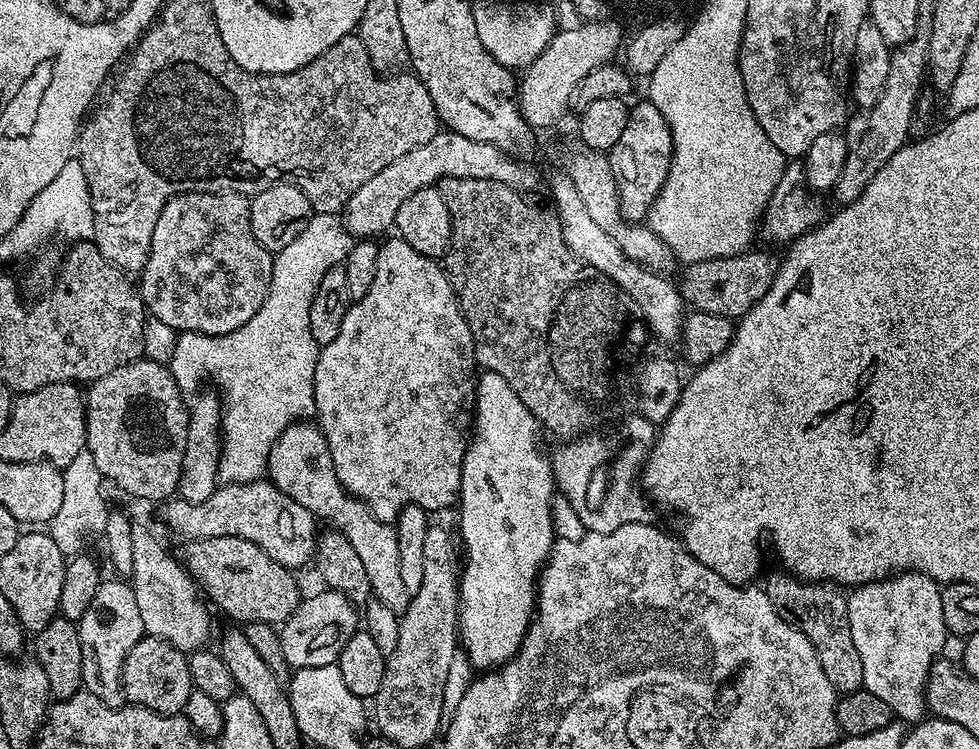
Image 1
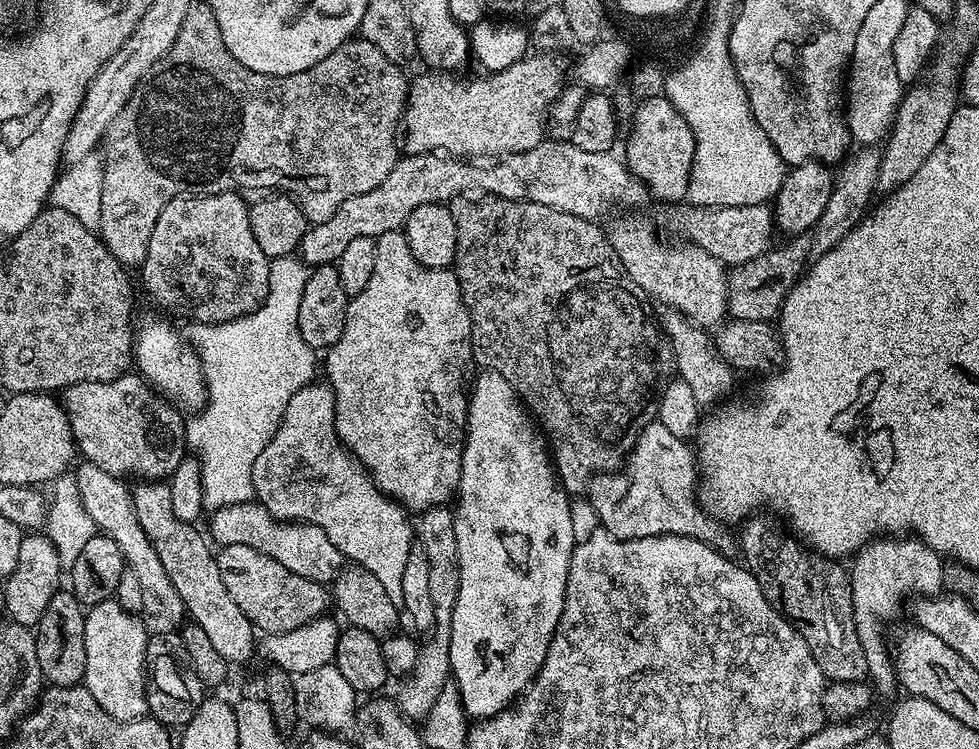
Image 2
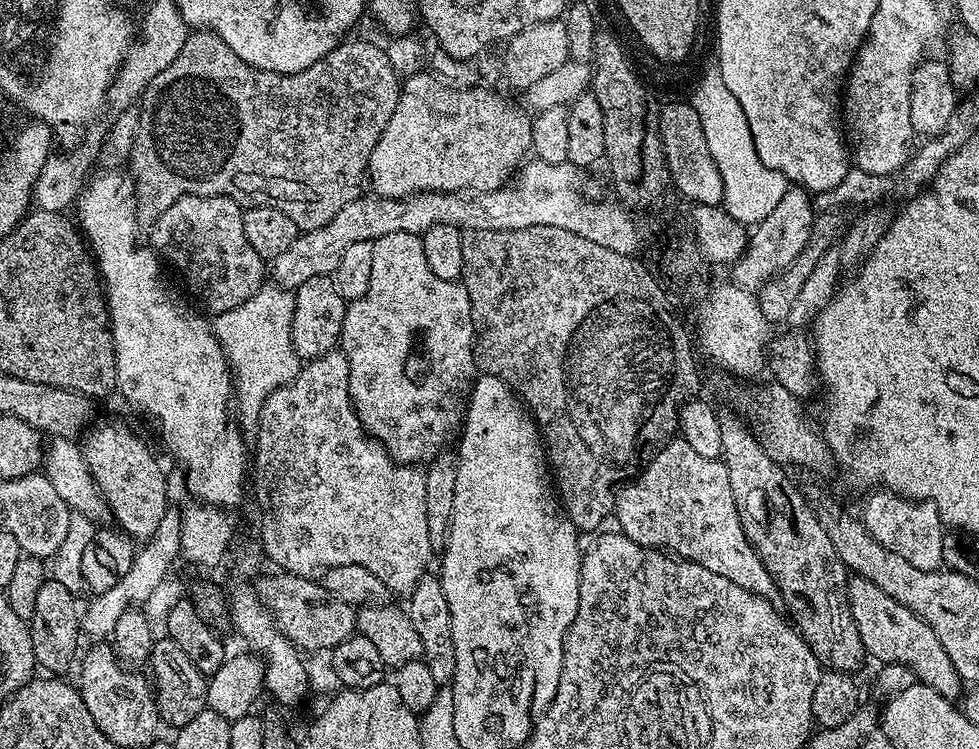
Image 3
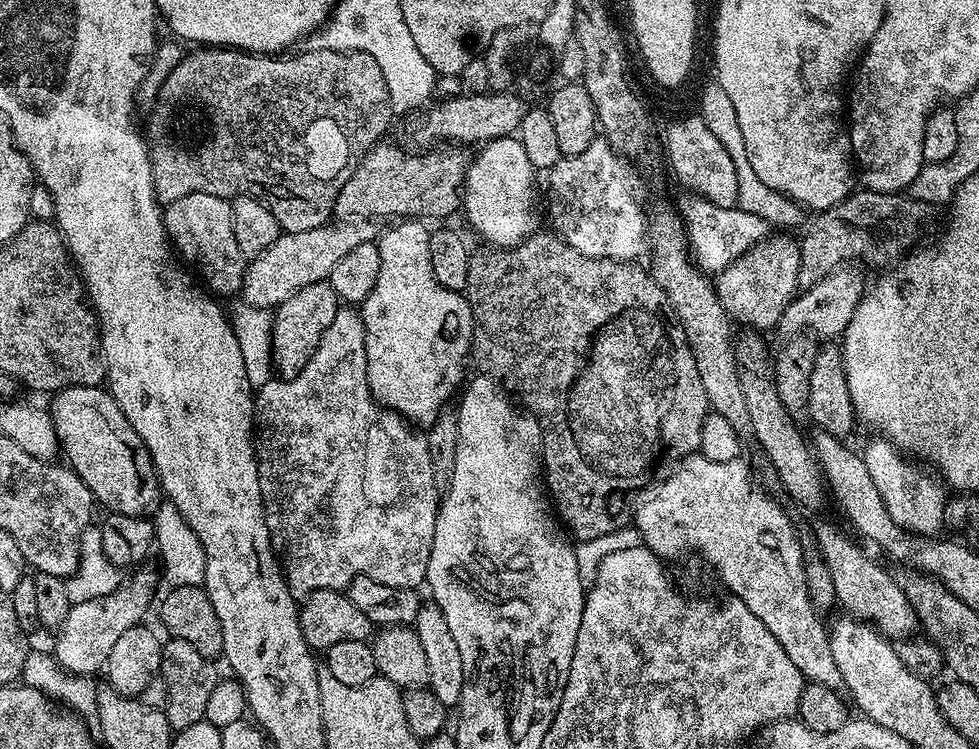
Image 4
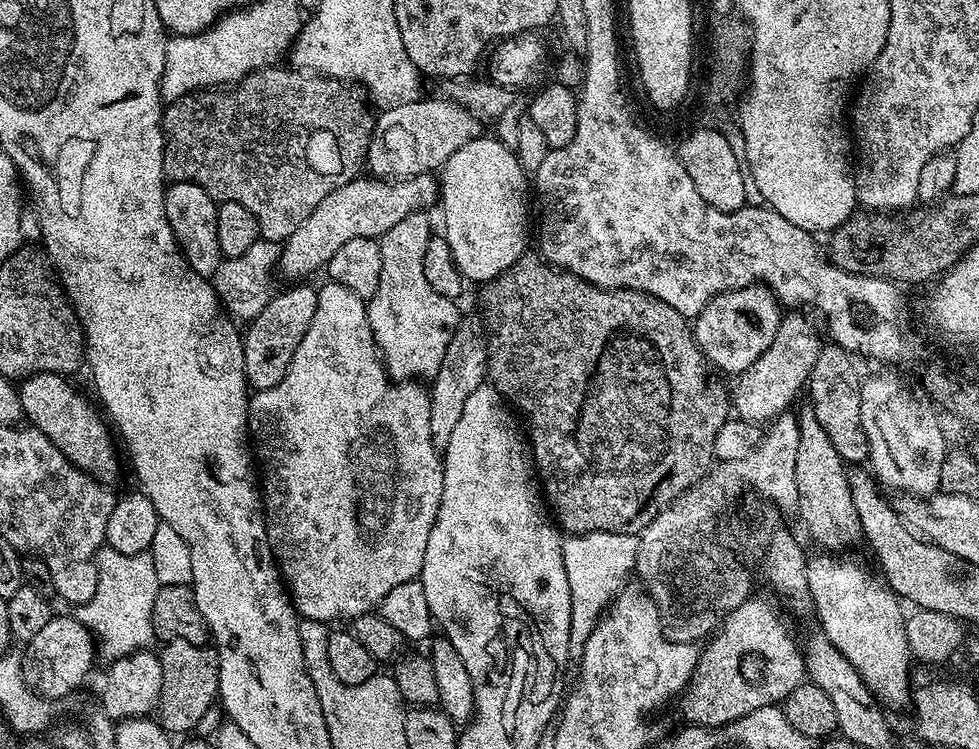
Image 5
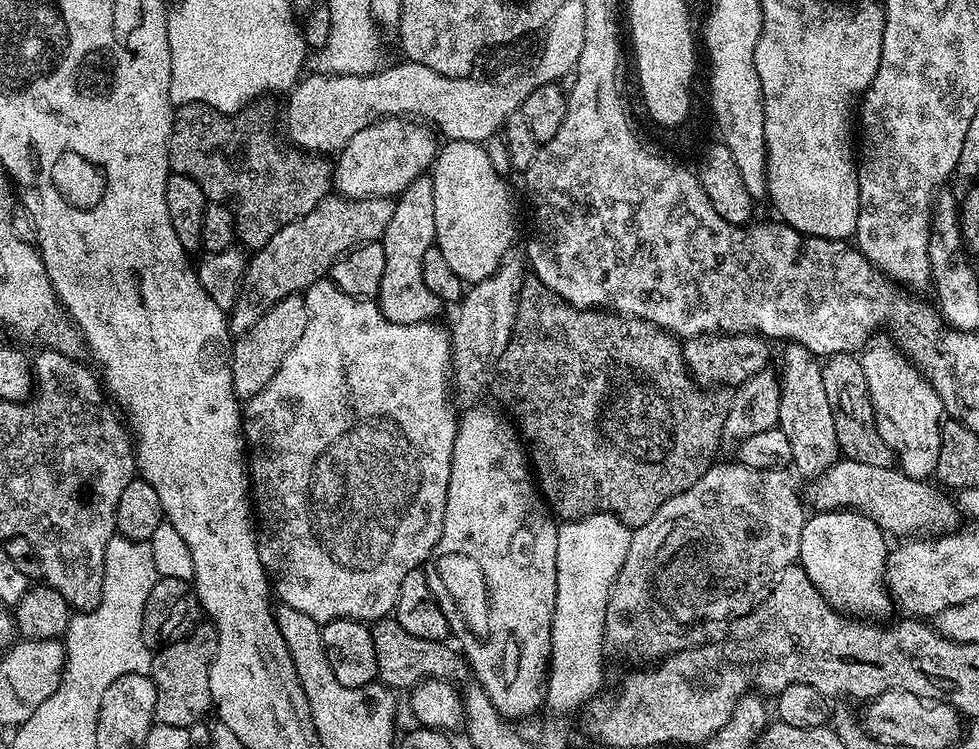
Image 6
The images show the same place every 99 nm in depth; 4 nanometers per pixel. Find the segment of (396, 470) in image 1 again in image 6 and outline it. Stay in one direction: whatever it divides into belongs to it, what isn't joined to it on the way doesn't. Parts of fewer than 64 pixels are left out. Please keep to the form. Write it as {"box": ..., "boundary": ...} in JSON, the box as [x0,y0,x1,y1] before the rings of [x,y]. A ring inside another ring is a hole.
{"box":[378,175,442,324],"boundary":[[[431,175],[418,177],[400,193],[394,203],[394,214],[386,226],[382,243],[386,250],[386,274],[382,274],[382,286],[378,303],[380,312],[390,322],[399,324],[422,324],[432,322],[442,308],[441,300],[426,287],[422,279],[422,258],[426,250],[436,243],[434,224],[434,186]]]}

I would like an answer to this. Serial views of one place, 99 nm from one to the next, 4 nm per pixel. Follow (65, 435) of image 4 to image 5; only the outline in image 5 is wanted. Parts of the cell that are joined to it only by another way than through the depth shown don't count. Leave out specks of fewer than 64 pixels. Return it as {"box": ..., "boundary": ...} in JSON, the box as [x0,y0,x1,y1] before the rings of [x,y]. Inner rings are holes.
{"box":[18,372,120,482],"boundary":[[[36,372],[33,376],[23,377],[19,381],[18,391],[27,423],[46,434],[46,438],[62,450],[71,464],[101,482],[112,482],[120,472],[120,456],[116,453],[117,441],[113,429],[101,409],[68,383],[72,382],[53,372]]]}

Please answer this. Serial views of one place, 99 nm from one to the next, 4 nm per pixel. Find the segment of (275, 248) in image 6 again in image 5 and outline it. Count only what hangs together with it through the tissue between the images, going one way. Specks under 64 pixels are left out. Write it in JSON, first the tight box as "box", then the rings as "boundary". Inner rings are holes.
{"box":[278,174,438,278],"boundary":[[[432,174],[409,176],[407,180],[367,179],[357,178],[346,182],[342,186],[338,186],[338,190],[326,194],[326,198],[322,198],[322,202],[318,202],[315,210],[300,223],[298,230],[294,230],[294,234],[288,236],[283,245],[278,256],[278,268],[281,273],[284,271],[288,276],[296,276],[292,278],[308,278],[311,272],[316,272],[319,268],[321,271],[328,265],[330,258],[334,258],[334,250],[340,249],[342,242],[350,242],[350,238],[362,238],[363,236],[379,238],[384,235],[386,230],[390,230],[390,226],[402,222],[402,218],[406,218],[406,214],[431,209],[431,204],[435,205],[438,200],[438,180]]]}

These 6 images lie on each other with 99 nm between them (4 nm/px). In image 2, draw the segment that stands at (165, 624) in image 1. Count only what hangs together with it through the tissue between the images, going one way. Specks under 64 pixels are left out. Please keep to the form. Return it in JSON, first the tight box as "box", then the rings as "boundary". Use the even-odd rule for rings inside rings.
{"box":[74,462,185,620],"boundary":[[[87,462],[77,463],[74,468],[78,498],[82,498],[82,506],[90,518],[94,518],[97,529],[103,535],[114,538],[118,542],[118,550],[122,550],[124,563],[133,576],[138,578],[142,588],[143,611],[152,616],[161,616],[164,620],[185,619],[184,603],[178,598],[178,590],[174,590],[174,582],[170,582],[162,562],[158,562],[158,554],[148,538],[146,532],[138,526],[138,518],[134,514],[132,495],[129,485],[121,477],[106,474],[102,466],[94,466]]]}

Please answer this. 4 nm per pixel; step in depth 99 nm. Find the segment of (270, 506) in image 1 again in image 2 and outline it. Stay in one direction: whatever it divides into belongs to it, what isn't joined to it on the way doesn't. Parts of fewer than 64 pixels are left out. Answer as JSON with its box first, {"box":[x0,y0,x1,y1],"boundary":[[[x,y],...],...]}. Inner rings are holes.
{"box":[212,502,345,586],"boundary":[[[259,502],[235,504],[225,508],[215,509],[212,516],[212,536],[217,540],[217,545],[241,544],[250,546],[270,558],[274,562],[282,562],[286,570],[294,570],[294,574],[302,574],[302,578],[313,580],[325,586],[340,575],[345,567],[344,555],[326,538],[326,530],[313,524],[299,522],[285,522],[275,520]]]}

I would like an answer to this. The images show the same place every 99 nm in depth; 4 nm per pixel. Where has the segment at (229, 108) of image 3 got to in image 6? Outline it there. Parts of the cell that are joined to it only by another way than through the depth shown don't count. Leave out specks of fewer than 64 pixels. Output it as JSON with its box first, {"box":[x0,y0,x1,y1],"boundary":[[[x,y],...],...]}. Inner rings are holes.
{"box":[168,104,334,250],"boundary":[[[204,104],[177,107],[172,117],[168,163],[175,175],[194,178],[211,203],[225,204],[236,218],[237,241],[245,249],[255,250],[264,248],[266,242],[270,242],[270,238],[282,230],[282,226],[310,214],[310,210],[314,210],[314,206],[329,195],[334,184],[334,168],[327,159],[279,148],[272,141],[271,134],[264,129],[263,122],[256,116],[248,115],[228,115]]]}

